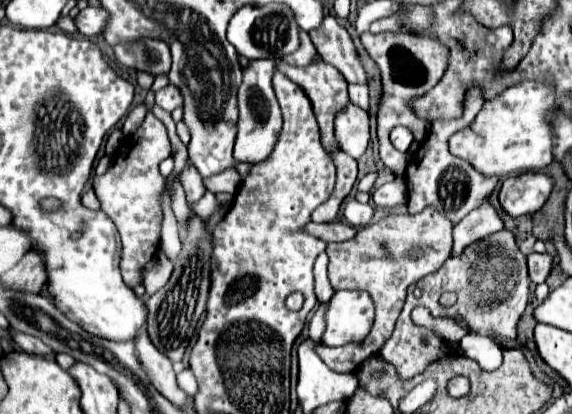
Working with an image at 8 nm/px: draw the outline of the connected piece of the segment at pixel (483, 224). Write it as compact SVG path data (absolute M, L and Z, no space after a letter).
M485 202L477 210L469 212L455 228L453 228L453 250L451 256L461 256L467 246L473 242L481 242L479 238L487 238L503 228L503 220L499 212Z

